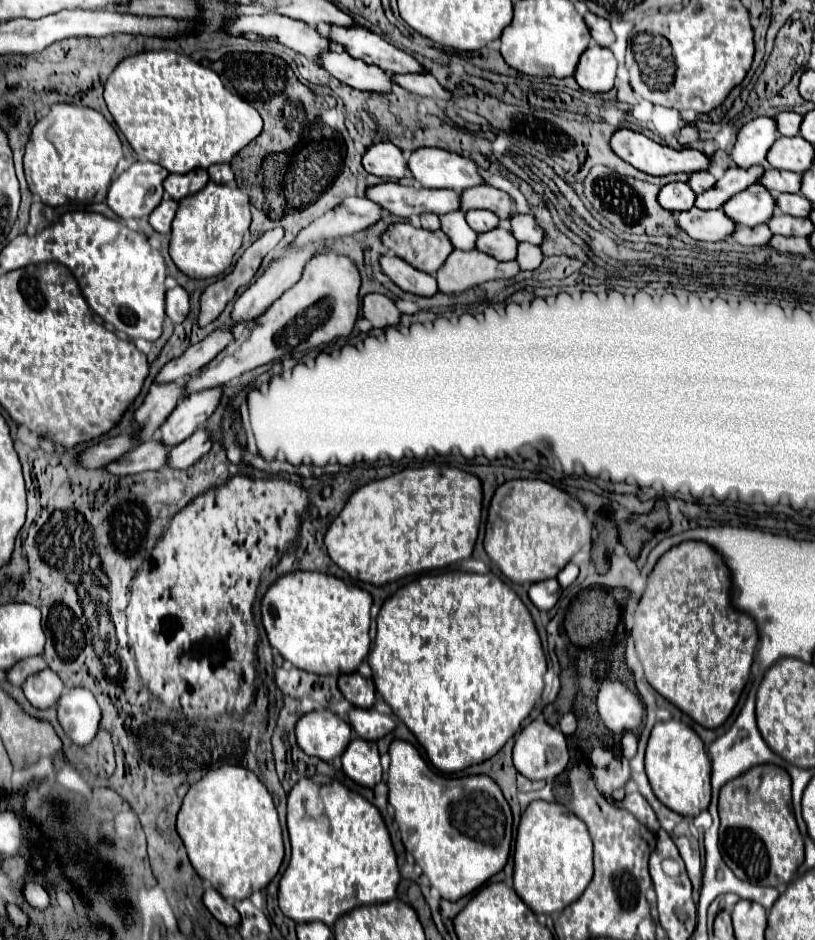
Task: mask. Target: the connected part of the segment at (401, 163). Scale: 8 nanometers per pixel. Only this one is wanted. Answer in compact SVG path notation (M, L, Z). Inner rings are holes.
M379 141L371 145L363 155L363 167L371 175L399 181L405 177L407 159L403 157L401 149L395 147L391 141Z

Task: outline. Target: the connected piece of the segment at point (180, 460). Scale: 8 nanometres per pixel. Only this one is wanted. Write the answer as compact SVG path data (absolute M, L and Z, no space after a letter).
M207 429L195 431L187 441L175 445L169 453L171 467L175 469L189 469L193 463L197 463L205 453L209 453L213 447L211 433Z

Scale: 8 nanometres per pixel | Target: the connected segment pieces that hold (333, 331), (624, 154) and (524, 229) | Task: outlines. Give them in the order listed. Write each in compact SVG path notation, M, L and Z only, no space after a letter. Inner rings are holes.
M325 253L311 259L305 265L303 277L291 289L287 289L277 301L273 301L263 315L249 321L239 329L239 337L215 357L209 365L201 369L199 375L187 381L187 393L207 389L207 385L223 385L245 371L251 371L259 365L271 363L289 353L301 353L319 345L325 345L333 339L351 335L357 315L359 315L359 287L361 275L353 259L347 255ZM357 289L357 299L355 299Z
M619 129L613 139L611 139L611 149L621 157L625 159L627 163L631 163L633 167L637 167L639 171L645 171L649 175L667 175L667 173L697 173L697 171L705 171L709 169L711 165L711 159L707 155L703 155L701 151L697 149L687 149L683 147L681 151L675 151L671 147L663 147L651 139L647 139L645 135L641 133L635 133L635 131L629 131L629 129Z
M519 213L519 217L515 217L515 221L509 223L509 229L513 231L517 241L525 241L531 245L541 245L545 241L545 231L531 215Z

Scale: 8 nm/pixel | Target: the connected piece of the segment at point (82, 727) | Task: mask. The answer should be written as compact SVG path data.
M75 687L65 691L59 699L57 713L63 731L81 747L91 743L99 731L101 707L89 689Z

